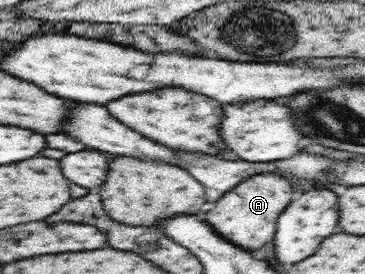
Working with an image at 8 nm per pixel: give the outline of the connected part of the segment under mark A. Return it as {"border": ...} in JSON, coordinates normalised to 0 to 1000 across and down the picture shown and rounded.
{"border":[[[753,631],[693,639],[616,704],[595,748],[556,799],[597,843],[603,861],[644,898],[712,927],[729,887],[751,872],[764,781],[795,745],[803,682],[786,646]]]}

